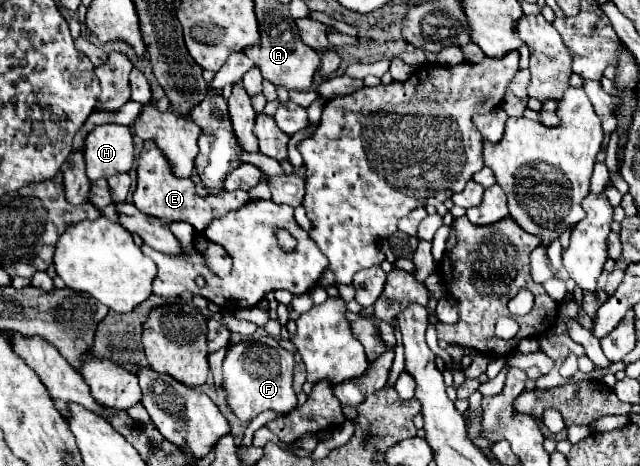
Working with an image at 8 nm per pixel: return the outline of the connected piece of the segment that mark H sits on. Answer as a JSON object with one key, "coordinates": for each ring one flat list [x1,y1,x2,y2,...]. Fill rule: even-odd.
{"coordinates":[[102,124,86,136,86,174,90,180,130,172,136,158,136,144,130,126]]}

